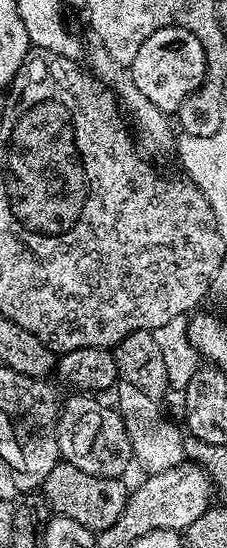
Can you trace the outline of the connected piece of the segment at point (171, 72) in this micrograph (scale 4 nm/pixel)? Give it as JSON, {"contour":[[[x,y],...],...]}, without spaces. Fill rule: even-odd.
{"contour":[[[171,26],[158,28],[154,36],[146,36],[142,48],[138,48],[138,56],[134,56],[130,64],[130,70],[134,88],[138,88],[138,92],[142,92],[142,96],[154,104],[154,108],[172,116],[199,86],[203,86],[204,79],[208,76],[208,61],[194,32]]]}

